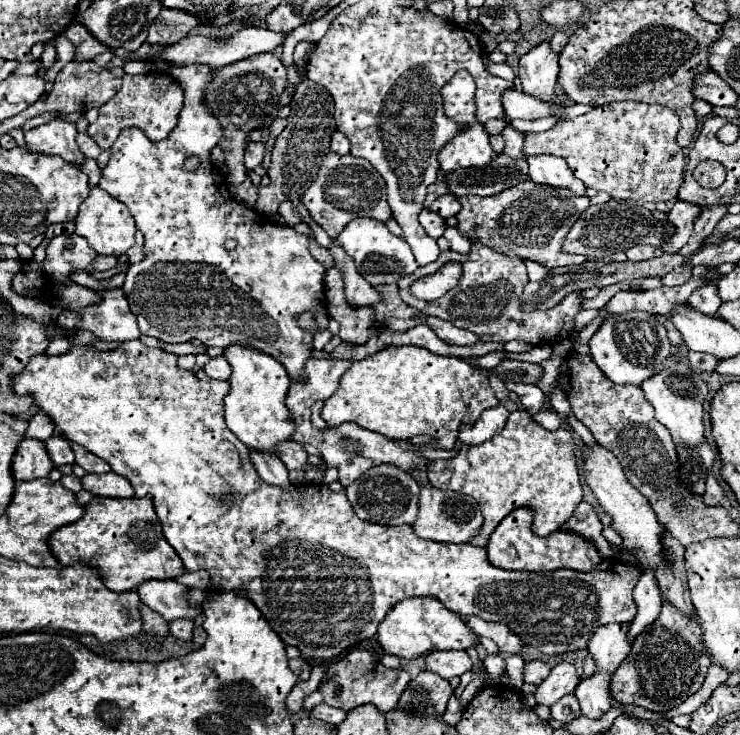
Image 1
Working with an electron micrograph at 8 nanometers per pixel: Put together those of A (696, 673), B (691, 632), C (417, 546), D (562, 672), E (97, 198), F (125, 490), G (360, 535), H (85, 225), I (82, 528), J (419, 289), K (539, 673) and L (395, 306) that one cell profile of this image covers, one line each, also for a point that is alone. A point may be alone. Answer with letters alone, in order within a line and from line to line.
A B
C G
D
E H
F
I
J
K
L

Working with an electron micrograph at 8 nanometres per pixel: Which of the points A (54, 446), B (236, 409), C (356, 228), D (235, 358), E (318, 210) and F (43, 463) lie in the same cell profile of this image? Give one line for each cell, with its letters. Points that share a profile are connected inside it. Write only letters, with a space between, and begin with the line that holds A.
A
B D
C
E
F

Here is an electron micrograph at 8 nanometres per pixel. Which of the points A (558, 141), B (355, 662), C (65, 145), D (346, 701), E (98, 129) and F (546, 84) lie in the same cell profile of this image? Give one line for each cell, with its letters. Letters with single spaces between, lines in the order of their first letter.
A
B D
C
E
F

